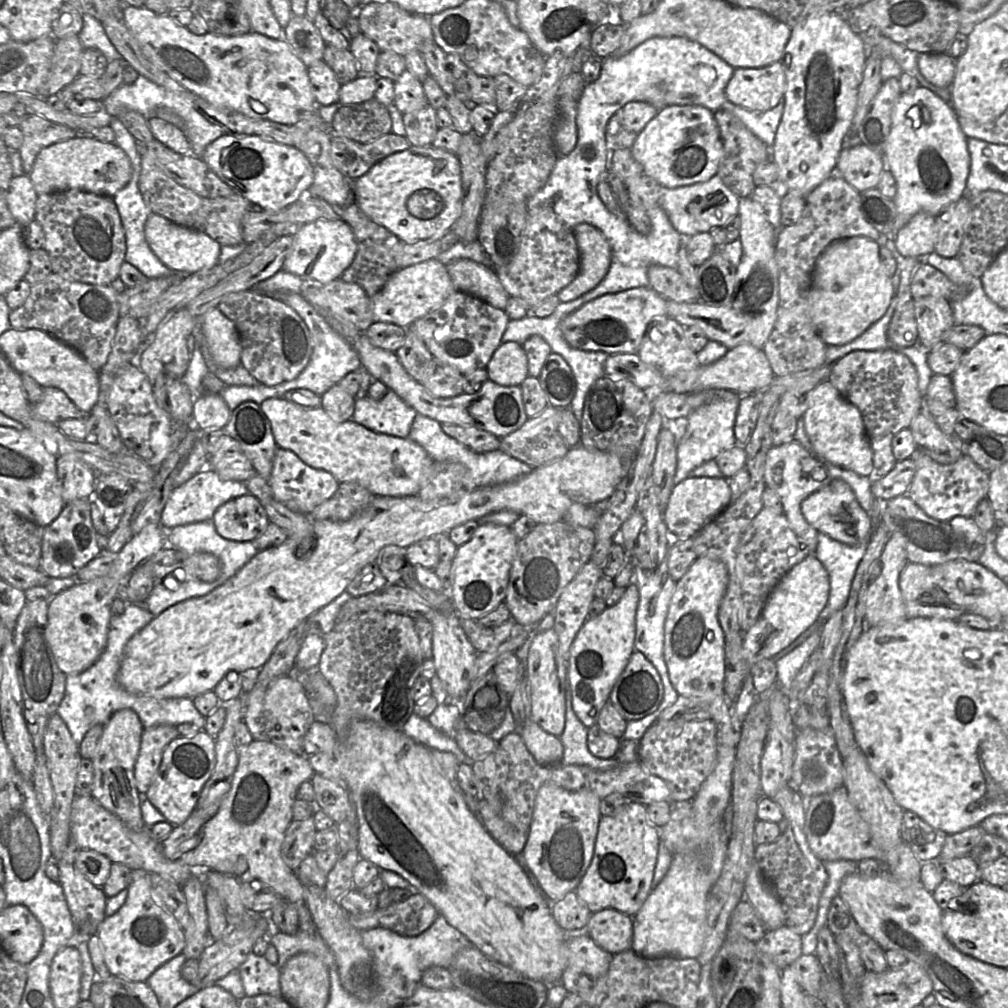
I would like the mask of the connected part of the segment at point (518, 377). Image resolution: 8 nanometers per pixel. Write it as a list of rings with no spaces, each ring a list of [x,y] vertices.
[[[517,342],[500,344],[489,360],[488,379],[501,386],[520,386],[528,376],[526,353]]]

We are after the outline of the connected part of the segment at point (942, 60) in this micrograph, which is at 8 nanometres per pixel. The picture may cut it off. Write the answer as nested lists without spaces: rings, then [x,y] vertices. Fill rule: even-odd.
[[[921,53],[918,68],[921,75],[940,88],[951,88],[955,76],[956,60],[946,53]]]

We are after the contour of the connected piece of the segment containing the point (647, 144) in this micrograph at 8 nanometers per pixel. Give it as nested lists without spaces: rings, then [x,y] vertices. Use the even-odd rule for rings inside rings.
[[[667,105],[637,134],[630,148],[633,158],[643,167],[643,174],[652,177],[660,186],[676,188],[705,182],[717,174],[723,157],[723,145],[714,113],[699,105]]]

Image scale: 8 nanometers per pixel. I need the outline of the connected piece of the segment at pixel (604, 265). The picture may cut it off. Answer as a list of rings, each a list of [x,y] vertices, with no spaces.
[[[580,223],[573,232],[580,252],[580,270],[575,279],[556,294],[560,302],[570,302],[594,289],[611,264],[611,247],[598,228]]]

